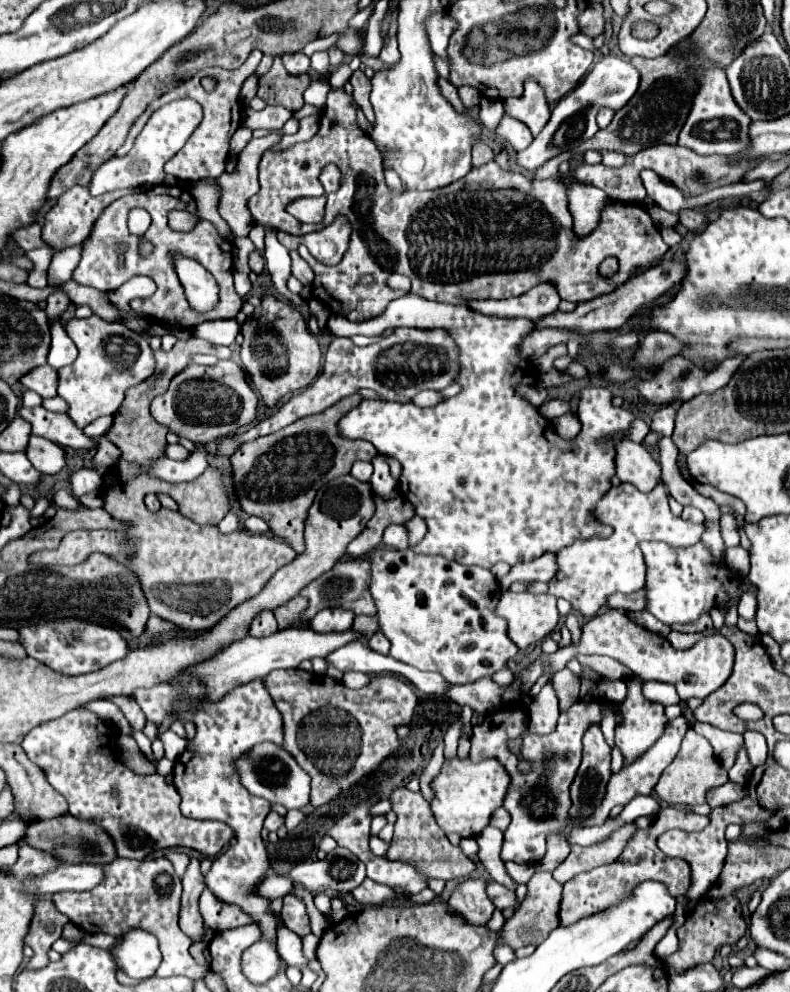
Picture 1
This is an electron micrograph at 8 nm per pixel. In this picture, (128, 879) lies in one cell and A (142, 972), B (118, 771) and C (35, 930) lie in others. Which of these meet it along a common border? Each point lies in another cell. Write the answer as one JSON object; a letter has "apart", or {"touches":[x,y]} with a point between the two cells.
{"A":{"touches":[157,943]},"B":{"touches":[132,858]},"C":{"touches":[59,910]}}

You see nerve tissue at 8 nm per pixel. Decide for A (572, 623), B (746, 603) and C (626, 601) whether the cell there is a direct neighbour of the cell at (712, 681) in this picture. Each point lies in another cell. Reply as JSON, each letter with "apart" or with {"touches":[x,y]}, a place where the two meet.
{"A":{"touches":[580,636]},"B":"apart","C":{"touches":[617,608]}}

